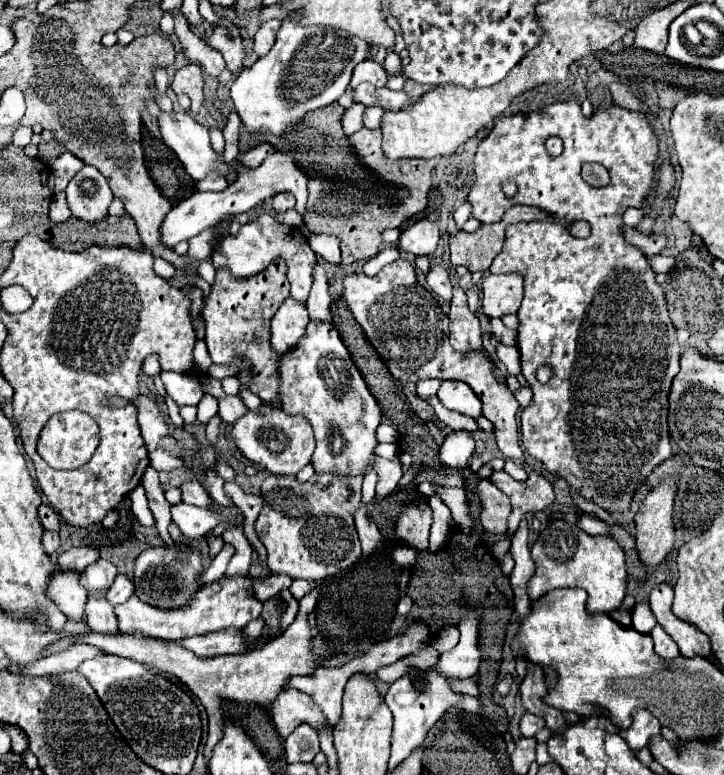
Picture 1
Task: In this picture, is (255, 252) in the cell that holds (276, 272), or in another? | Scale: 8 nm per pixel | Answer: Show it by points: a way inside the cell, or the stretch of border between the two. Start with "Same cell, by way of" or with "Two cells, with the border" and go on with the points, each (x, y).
Two cells, with the border (253, 277), (253, 275), (261, 274), (261, 271), (266, 271), (267, 267), (274, 260), (282, 259), (288, 267), (287, 279), (289, 280), (290, 287)

